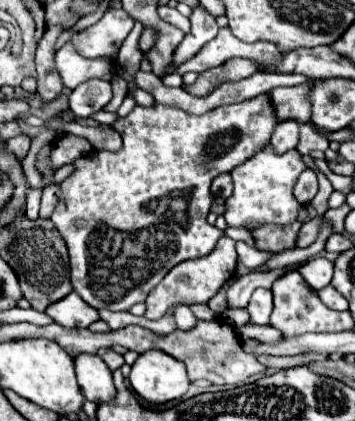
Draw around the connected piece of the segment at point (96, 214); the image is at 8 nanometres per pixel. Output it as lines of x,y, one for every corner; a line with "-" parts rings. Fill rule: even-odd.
267,95
235,105
223,105
203,115
191,115
183,109
161,103
149,107
137,105
127,117
117,119
115,129
123,137
123,147
115,153
89,151
75,159
71,175
59,185
61,195
51,215
53,225
63,235
69,249
73,291
95,309
127,311
131,305
145,301
149,291
175,265
211,253
221,235
255,247
249,231
231,229
221,233
215,225
207,223
213,203
211,181
251,159
255,151
261,151
261,147
269,143
275,125
275,111

